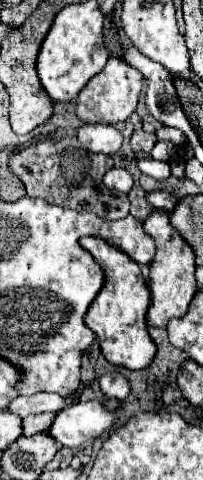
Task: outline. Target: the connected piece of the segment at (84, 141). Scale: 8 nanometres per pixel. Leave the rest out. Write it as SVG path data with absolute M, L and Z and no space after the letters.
M99 123L83 125L77 131L77 139L91 153L105 153L105 155L115 155L123 143L123 135L115 127Z

